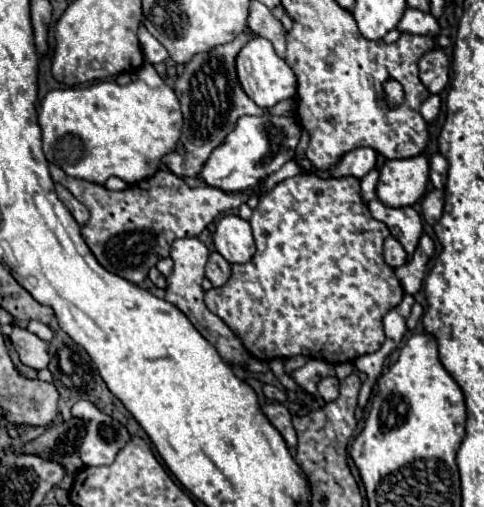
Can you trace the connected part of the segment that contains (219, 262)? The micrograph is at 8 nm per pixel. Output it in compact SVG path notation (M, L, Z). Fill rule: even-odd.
M213 251L209 255L205 275L213 283L213 287L223 287L229 281L229 277L231 277L231 265L217 251Z

